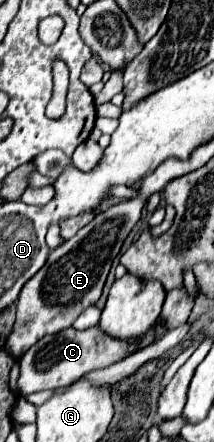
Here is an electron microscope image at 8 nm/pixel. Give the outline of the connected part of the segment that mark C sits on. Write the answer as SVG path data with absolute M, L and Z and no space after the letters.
M160 318L156 320L156 324L148 330L148 334L144 334L144 338L140 338L138 342L130 340L118 340L112 338L108 334L104 334L100 330L100 326L92 326L88 330L76 330L76 328L66 328L58 334L52 336L44 336L40 342L36 342L34 346L30 346L30 350L20 358L20 378L18 378L18 390L20 394L32 394L38 390L58 390L58 388L66 388L70 384L74 384L76 380L80 380L84 374L92 372L92 370L100 370L106 366L112 366L124 358L128 358L130 354L150 346L156 342L156 326L160 324Z

